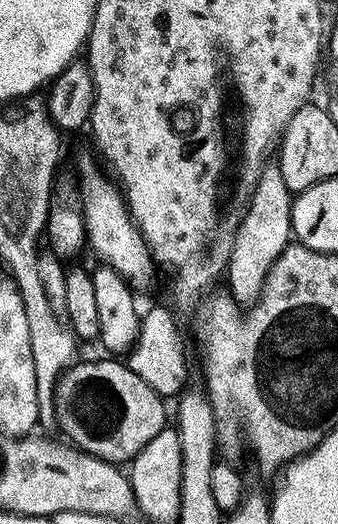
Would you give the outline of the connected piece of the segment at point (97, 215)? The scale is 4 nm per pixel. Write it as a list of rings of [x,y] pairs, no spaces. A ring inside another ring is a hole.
[[[92,157],[81,159],[80,185],[78,184],[87,248],[90,253],[92,249],[93,255],[100,260],[101,266],[115,271],[126,284],[132,286],[133,290],[141,291],[140,289],[146,288],[151,283],[152,276],[158,271],[152,252],[148,250],[144,236],[140,233],[136,222],[132,220],[132,212],[129,211],[128,204],[124,201],[121,186],[115,180],[105,176],[97,158]],[[95,160],[98,166],[96,166]],[[99,168],[102,174],[100,174]]]

